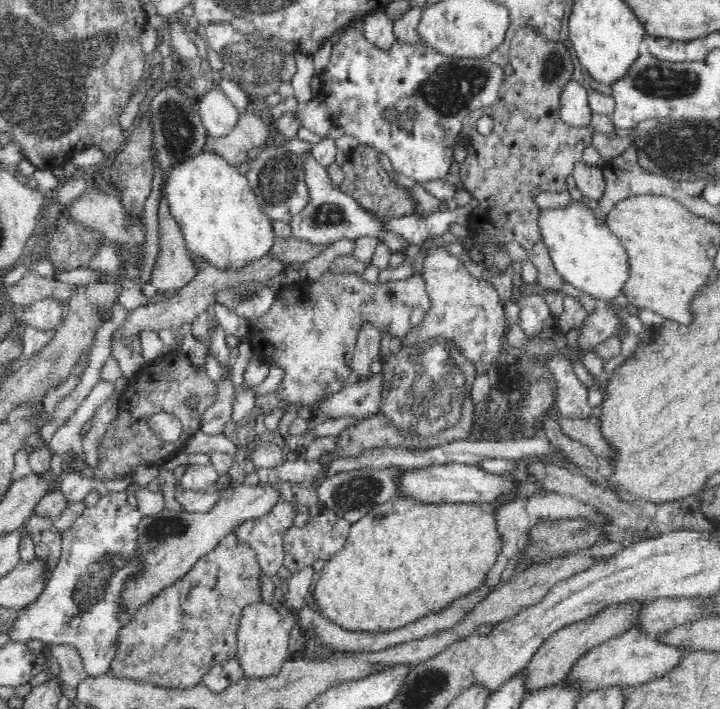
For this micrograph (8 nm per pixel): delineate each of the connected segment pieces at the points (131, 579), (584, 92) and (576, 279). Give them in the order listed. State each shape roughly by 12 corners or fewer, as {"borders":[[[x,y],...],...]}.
{"borders":[[[242,483],[209,512],[142,518],[139,566],[119,617],[182,578],[244,521],[269,514],[278,484]],[[570,79],[559,98],[559,117],[568,126],[590,124],[589,91]],[[582,202],[540,210],[563,282],[603,303],[629,273],[627,252]]]}

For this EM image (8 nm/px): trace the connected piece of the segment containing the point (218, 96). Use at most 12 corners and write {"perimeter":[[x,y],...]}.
{"perimeter":[[222,89],[198,101],[208,137],[222,137],[240,113]]}

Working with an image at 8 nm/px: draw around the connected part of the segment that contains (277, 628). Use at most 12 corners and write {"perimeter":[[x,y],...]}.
{"perimeter":[[264,599],[243,607],[244,677],[275,675],[292,657],[291,624]]}

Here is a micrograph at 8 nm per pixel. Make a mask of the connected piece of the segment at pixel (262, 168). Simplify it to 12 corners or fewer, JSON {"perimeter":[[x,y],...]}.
{"perimeter":[[276,140],[245,176],[266,218],[289,223],[308,204],[304,153]]}

